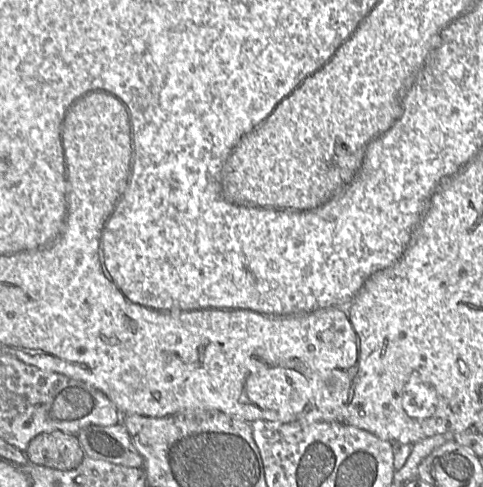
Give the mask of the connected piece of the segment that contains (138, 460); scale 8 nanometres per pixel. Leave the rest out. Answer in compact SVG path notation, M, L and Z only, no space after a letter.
M121 421L112 426L90 425L76 436L88 457L127 467L144 467L144 458Z

